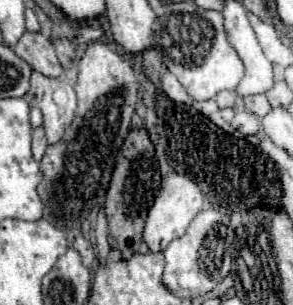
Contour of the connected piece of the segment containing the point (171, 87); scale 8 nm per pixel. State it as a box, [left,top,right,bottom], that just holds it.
[161,72,189,102]

